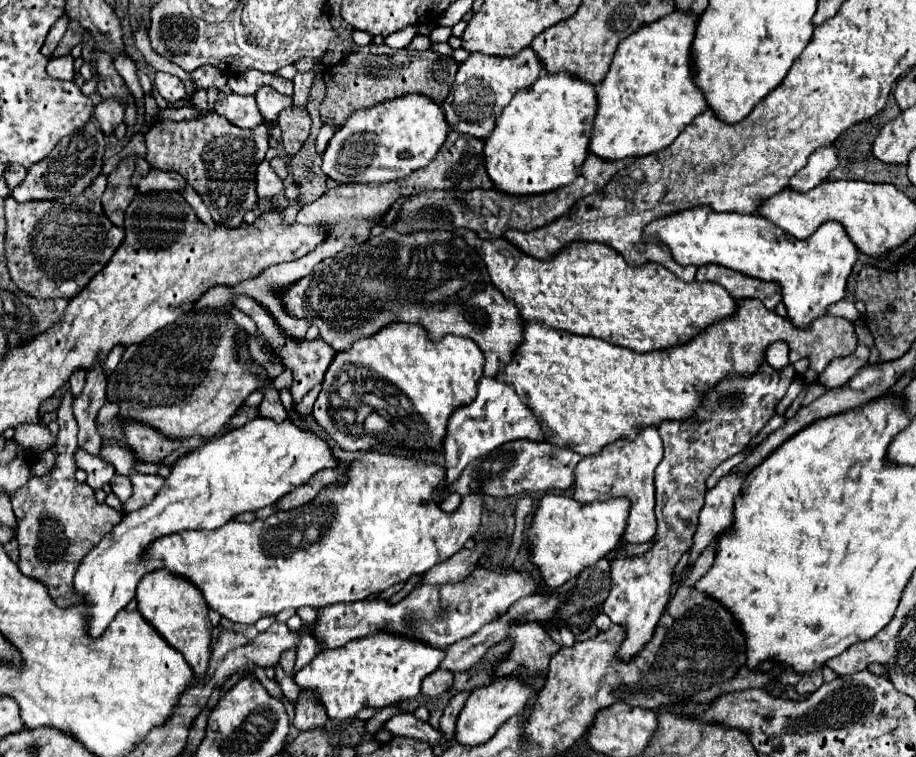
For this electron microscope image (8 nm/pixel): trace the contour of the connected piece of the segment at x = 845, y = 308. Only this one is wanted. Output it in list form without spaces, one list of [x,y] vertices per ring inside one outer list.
[[[841,300],[841,302],[833,304],[833,306],[831,306],[831,310],[829,310],[829,314],[831,314],[831,316],[847,318],[847,320],[851,320],[851,322],[859,320],[859,312],[857,312],[855,304],[853,304],[853,302],[849,302],[849,300]]]

